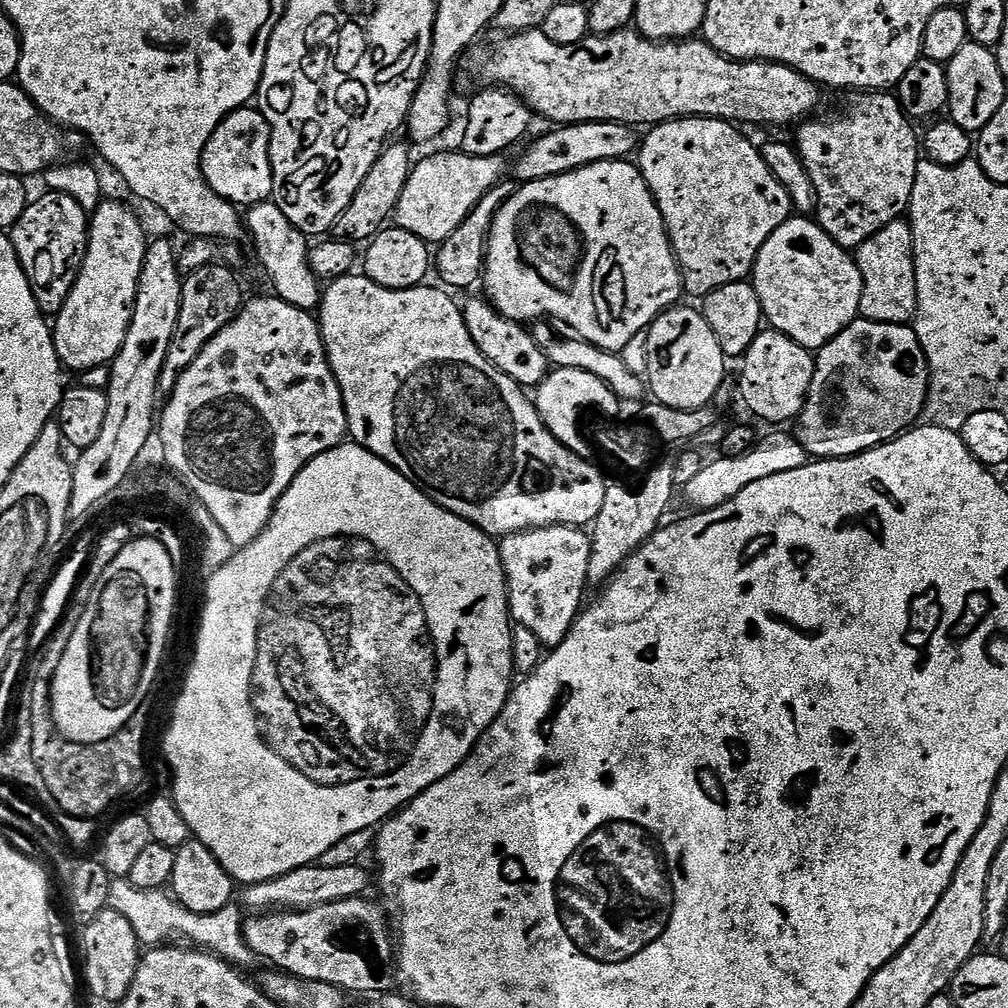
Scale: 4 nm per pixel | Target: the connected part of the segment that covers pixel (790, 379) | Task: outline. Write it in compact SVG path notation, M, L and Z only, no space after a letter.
M764 330L758 338L754 338L754 342L750 346L748 353L742 358L744 369L740 372L740 392L738 388L738 396L744 399L744 404L757 416L760 420L772 424L768 426L784 426L787 420L795 421L800 415L800 411L804 409L804 403L808 397L810 390L810 382L814 378L814 370L816 369L816 361L813 353L807 348L798 346L798 342L794 342L786 334L775 330Z

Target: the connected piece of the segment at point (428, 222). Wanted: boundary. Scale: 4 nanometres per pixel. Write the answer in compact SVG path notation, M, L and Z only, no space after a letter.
M462 150L436 152L425 160L417 159L413 163L412 173L408 175L406 190L402 190L402 198L398 198L398 206L394 213L395 227L422 238L429 246L443 244L446 238L450 238L450 234L454 234L454 230L458 230L458 226L462 226L462 222L466 222L466 214L470 214L470 210L474 210L474 206L482 202L484 195L505 179L504 159L503 155L471 156Z

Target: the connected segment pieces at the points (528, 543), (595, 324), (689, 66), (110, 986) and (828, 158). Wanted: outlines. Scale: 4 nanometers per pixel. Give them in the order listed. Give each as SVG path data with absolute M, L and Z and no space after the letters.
M555 524L552 528L531 528L528 532L505 536L498 547L504 581L508 584L511 619L519 627L530 630L530 634L534 634L545 649L557 648L572 629L585 603L584 588L589 587L591 535L566 524Z
M627 159L603 160L574 170L570 174L542 178L541 180L529 180L517 187L516 193L505 202L492 223L488 239L488 256L484 260L484 275L482 277L483 287L488 287L487 299L503 316L517 322L535 322L547 318L549 321L559 322L561 325L569 324L573 328L571 331L579 339L590 342L607 352L620 354L625 351L623 348L640 331L641 335L645 330L651 328L662 312L666 312L669 308L681 303L680 295L685 295L686 292L684 275L681 274L680 264L676 261L664 219L639 167L635 163L628 163L632 162Z
M543 30L512 34L504 38L504 41L497 46L496 53L489 58L484 72L488 75L487 83L489 85L506 88L516 93L539 119L541 116L544 120L553 120L551 123L556 126L585 124L586 122L594 122L595 120L615 120L617 124L630 124L633 126L641 126L640 124L655 126L657 124L664 124L668 120L683 120L685 118L726 120L735 122L740 126L745 126L744 124L792 123L792 125L795 125L797 122L803 121L805 118L813 115L811 112L819 106L820 92L822 93L821 85L815 84L812 80L807 80L801 72L796 72L784 64L769 64L763 60L732 60L730 57L723 56L720 52L714 51L709 44L705 44L703 39L700 38L689 38L675 42L657 42L655 40L647 40L645 36L640 35L639 31L636 30L615 32L609 36L594 36L590 34L582 42L571 44L570 46L562 46L561 44L550 42L550 38L546 38Z
M111 910L98 913L93 920L87 921L84 932L84 972L82 968L82 980L88 983L88 988L100 1000L112 1006L119 1005L120 1001L126 998L130 990L130 982L134 982L134 974L140 965L142 955L142 945L138 937L134 934L133 926L122 916Z
M891 91L862 92L853 97L841 112L825 120L813 119L801 123L795 129L794 139L794 147L810 174L810 180L814 182L815 219L831 240L849 250L859 248L862 242L878 234L882 226L890 226L890 222L901 219L907 213L908 203L914 194L914 178L922 159L922 144L918 132L916 136L912 129L913 121Z

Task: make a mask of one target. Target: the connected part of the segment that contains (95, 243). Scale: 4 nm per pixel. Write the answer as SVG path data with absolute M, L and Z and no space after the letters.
M108 198L97 206L95 212L91 213L88 226L88 249L80 267L80 273L76 275L76 281L62 310L54 316L56 349L61 365L65 369L73 368L74 373L81 374L90 371L91 368L111 365L120 353L126 342L126 334L130 330L132 315L136 310L136 295L149 243L150 236L144 233L143 222L126 205Z

